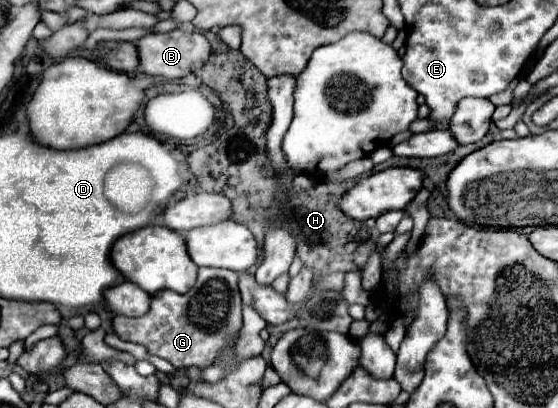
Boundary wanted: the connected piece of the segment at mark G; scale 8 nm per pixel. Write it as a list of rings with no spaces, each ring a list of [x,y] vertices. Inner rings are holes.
[[[200,267],[198,279],[190,293],[176,291],[156,291],[150,301],[150,309],[146,315],[130,319],[130,317],[114,317],[112,331],[124,339],[146,347],[148,355],[162,357],[170,361],[176,369],[186,367],[210,367],[226,341],[238,333],[242,327],[242,299],[238,291],[238,273],[230,269],[212,269]]]

